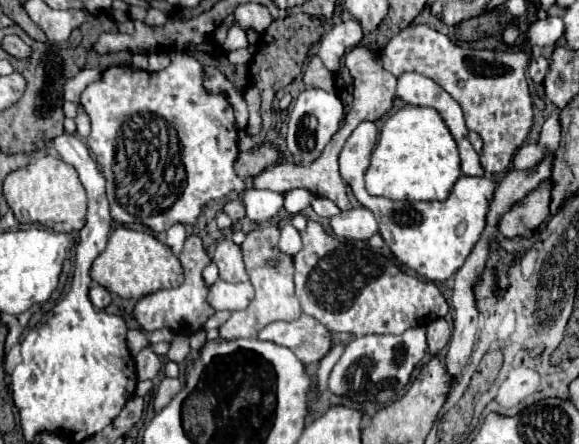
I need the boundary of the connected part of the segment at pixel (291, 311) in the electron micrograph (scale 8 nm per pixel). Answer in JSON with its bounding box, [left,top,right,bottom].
[219,224,301,340]

